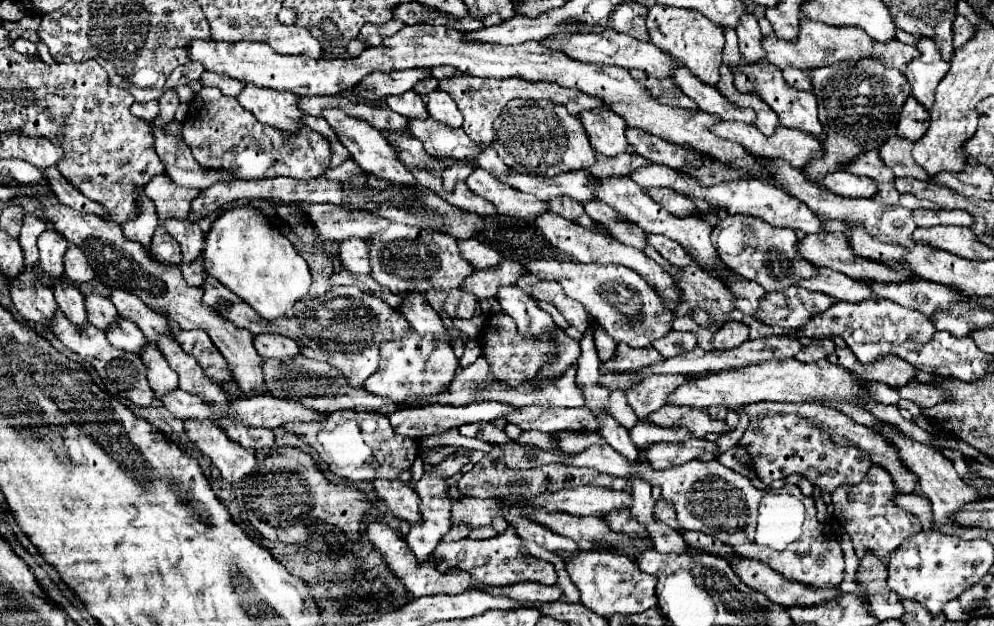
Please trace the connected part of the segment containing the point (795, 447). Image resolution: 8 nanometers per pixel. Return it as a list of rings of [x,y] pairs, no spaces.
[[[774,414],[762,416],[762,420],[750,420],[738,444],[746,448],[748,456],[754,460],[756,476],[768,486],[774,480],[788,478],[790,474],[800,474],[808,478],[816,488],[820,488],[820,492],[832,494],[840,486],[854,486],[862,482],[866,472],[874,464],[870,456],[858,446],[834,444],[830,436],[822,432],[822,428],[794,414]]]

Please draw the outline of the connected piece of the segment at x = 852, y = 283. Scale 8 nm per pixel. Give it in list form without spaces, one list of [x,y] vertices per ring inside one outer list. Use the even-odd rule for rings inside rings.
[[[818,268],[818,276],[814,276],[814,280],[800,280],[798,286],[814,292],[824,292],[836,300],[846,300],[846,302],[878,298],[866,284],[858,280],[850,280],[848,276],[834,272],[830,268]]]

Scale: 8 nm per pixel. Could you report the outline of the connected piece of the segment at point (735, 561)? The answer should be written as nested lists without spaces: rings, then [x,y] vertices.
[[[734,554],[728,562],[732,564],[734,572],[746,586],[754,588],[756,592],[766,594],[766,598],[770,598],[774,604],[784,606],[784,608],[792,608],[798,604],[814,606],[824,600],[836,598],[840,592],[840,588],[816,590],[816,588],[810,588],[808,584],[796,584],[794,580],[782,578],[778,572],[774,572],[770,566],[762,564],[760,560],[750,560],[746,556]]]

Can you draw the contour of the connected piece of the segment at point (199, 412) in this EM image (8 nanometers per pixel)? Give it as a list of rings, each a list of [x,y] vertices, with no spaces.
[[[180,388],[162,396],[160,402],[164,408],[168,408],[180,420],[194,418],[194,420],[210,420],[210,422],[218,424],[218,418],[214,416],[214,412],[208,404],[204,404],[198,396],[190,396],[188,392],[182,392]]]

